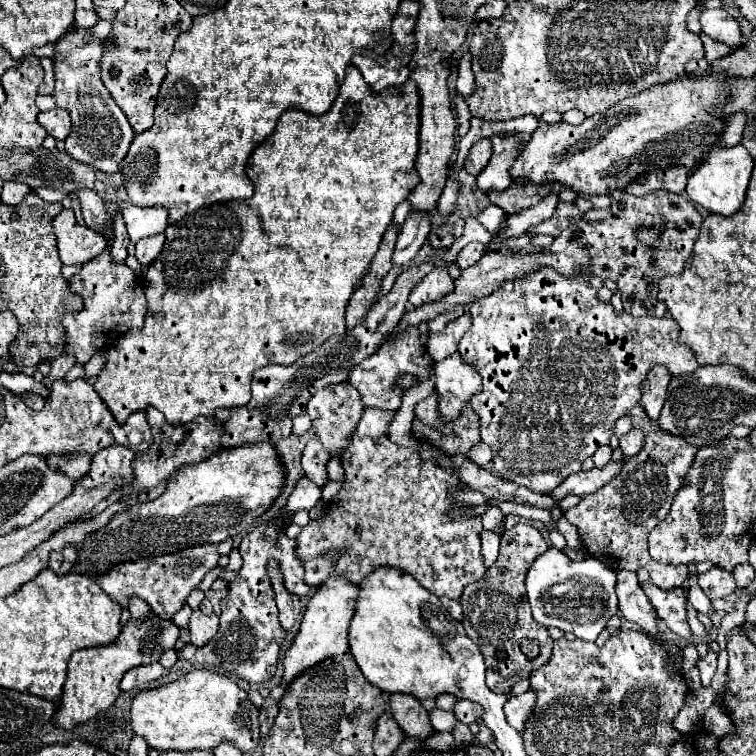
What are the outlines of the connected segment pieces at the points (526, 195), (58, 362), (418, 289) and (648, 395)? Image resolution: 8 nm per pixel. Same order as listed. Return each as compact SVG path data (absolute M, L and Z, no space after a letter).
M549 182L549 186L533 186L533 184L517 186L517 184L511 184L507 190L489 192L489 198L491 198L491 204L501 206L505 210L505 214L511 216L511 214L517 214L525 208L539 204L543 200L543 196L547 196L551 192L561 192L565 188L567 186L561 186L559 182Z
M63 352L59 358L55 358L55 360L53 360L53 366L51 366L49 378L45 378L45 380L43 380L43 382L45 382L45 386L51 386L51 382L53 382L53 380L57 380L57 378L65 376L73 366L75 366L73 358L69 358L69 354L65 354L65 352Z
M435 268L429 272L421 282L417 282L409 294L409 302L413 306L421 306L427 302L435 302L453 292L453 278L449 276L447 268Z
M657 364L649 370L649 374L641 386L641 392L643 392L641 404L651 420L659 418L659 412L661 412L663 402L667 398L667 384L671 378L673 376L669 374L669 370L665 370L665 366Z

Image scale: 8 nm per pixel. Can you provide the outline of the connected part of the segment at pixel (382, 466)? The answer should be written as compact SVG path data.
M365 408L365 414L363 414L363 418L359 420L357 432L355 432L355 436L353 436L353 442L351 442L351 446L349 446L349 448L343 452L343 456L341 456L341 464L343 464L343 468L345 468L343 488L341 488L339 494L329 502L327 512L325 512L321 518L317 518L317 520L309 520L309 524L303 526L303 530L299 532L299 536L297 536L297 558L301 560L301 564L303 564L303 568L305 568L305 582L307 582L309 586L317 588L317 586L323 584L325 578L329 578L329 576L345 576L347 580L359 584L359 582L363 582L363 580L365 580L373 570L377 570L377 568L397 568L397 570L401 570L401 572L411 574L423 588L427 588L427 590L433 592L435 596L439 596L439 598L441 598L441 596L447 596L447 598L459 600L463 588L465 588L467 584L471 584L471 582L481 580L481 578L485 576L485 572L487 572L487 568L485 568L485 564L483 564L483 558L481 558L481 538L479 538L479 534L481 534L481 530L483 530L481 518L451 520L451 518L447 516L447 512L449 512L451 508L455 508L455 504L451 504L451 502L447 500L447 490L453 488L453 486L457 486L457 484L459 484L459 478L457 478L451 470L439 468L435 462L423 460L417 452L399 448L399 446L395 446L393 442L389 442L389 440L387 440L387 426L389 426L389 420L391 420L391 418L393 418L393 412L389 412L389 410Z

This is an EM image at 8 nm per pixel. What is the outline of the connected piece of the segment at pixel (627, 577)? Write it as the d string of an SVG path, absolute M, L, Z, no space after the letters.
M628 570L617 571L616 594L621 614L629 620L639 624L647 634L657 634L655 620L657 614L639 586L637 574Z

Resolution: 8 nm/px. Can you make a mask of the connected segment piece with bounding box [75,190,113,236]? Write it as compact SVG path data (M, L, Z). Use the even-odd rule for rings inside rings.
M77 190L75 194L77 194L77 200L81 204L81 214L83 214L87 226L93 228L93 230L101 228L99 230L101 234L111 234L113 236L113 232L111 232L111 218L107 216L105 204L97 196L97 192L93 192L93 190Z

